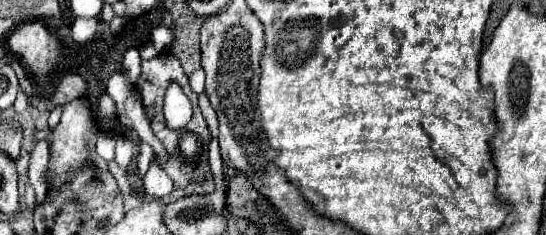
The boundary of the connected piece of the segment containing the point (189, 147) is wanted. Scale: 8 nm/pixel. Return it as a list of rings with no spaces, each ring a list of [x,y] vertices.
[[[184,133],[184,137],[180,139],[180,151],[186,159],[194,159],[198,157],[198,151],[200,151],[200,145],[198,145],[198,139],[196,135],[192,133]]]

